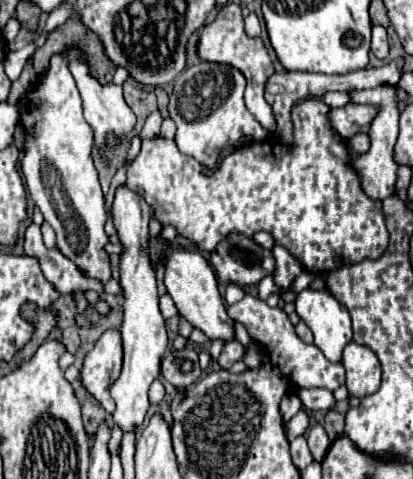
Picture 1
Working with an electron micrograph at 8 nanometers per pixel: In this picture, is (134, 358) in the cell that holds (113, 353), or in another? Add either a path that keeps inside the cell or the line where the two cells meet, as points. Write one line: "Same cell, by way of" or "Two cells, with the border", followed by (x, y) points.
Two cells, with the border (112, 414), (116, 405), (111, 397), (110, 388), (121, 374), (124, 357), (120, 331)

